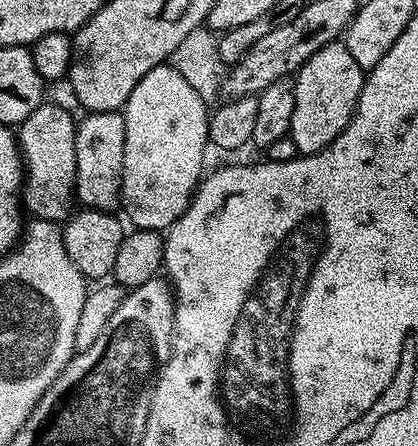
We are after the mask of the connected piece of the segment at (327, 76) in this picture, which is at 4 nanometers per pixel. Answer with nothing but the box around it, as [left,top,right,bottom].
[289,41,364,155]

